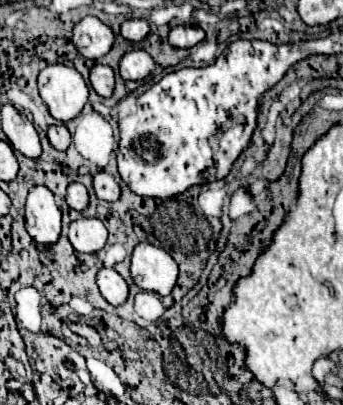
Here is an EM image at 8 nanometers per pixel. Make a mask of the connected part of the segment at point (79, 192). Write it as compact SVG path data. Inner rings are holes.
M69 184L67 188L67 196L65 196L67 204L77 210L77 212L83 212L87 206L89 206L89 194L87 194L87 188L83 184Z

